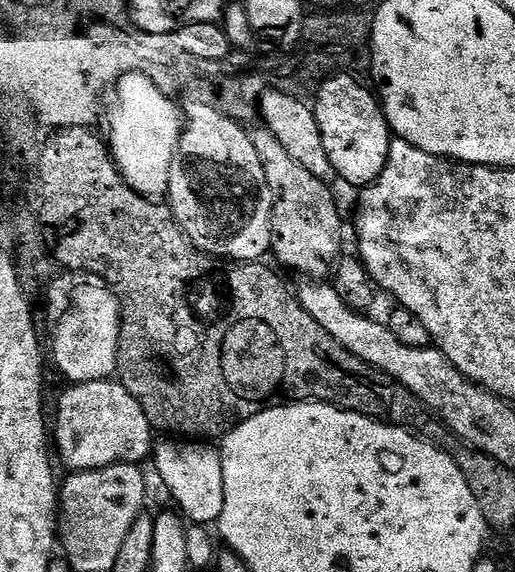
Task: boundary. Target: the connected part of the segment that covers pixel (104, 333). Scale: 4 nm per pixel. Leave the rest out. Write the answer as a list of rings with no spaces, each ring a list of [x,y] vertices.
[[[60,272],[60,274],[51,279],[48,283],[46,291],[46,299],[48,298],[48,322],[52,325],[52,358],[56,361],[56,366],[69,379],[69,383],[75,384],[77,382],[102,382],[111,379],[116,374],[116,357],[118,356],[118,348],[120,347],[120,324],[122,315],[120,313],[120,300],[112,292],[112,287],[107,286],[106,283],[98,276],[93,274],[86,274],[83,272]]]

